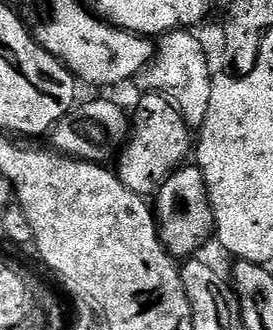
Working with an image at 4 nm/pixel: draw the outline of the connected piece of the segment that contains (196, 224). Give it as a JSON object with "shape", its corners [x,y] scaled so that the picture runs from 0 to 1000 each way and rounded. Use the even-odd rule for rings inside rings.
{"shape":[[[674,503],[626,530],[582,567],[582,579],[568,585],[560,639],[568,645],[568,676],[582,697],[582,721],[630,779],[711,779],[725,767],[714,761],[758,724],[766,730],[777,724],[788,664],[780,661],[751,539],[725,503]]]}

